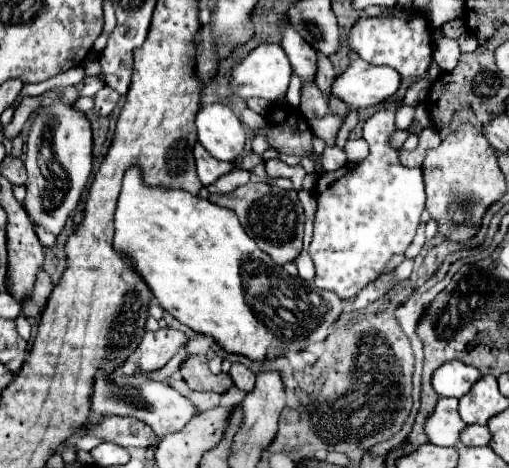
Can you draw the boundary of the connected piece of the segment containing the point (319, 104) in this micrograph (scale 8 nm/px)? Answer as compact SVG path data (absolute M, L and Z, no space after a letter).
M305 81L301 87L301 111L307 119L313 117L325 117L329 113L327 107L327 99L323 97L323 93L317 89L317 85L313 81Z

